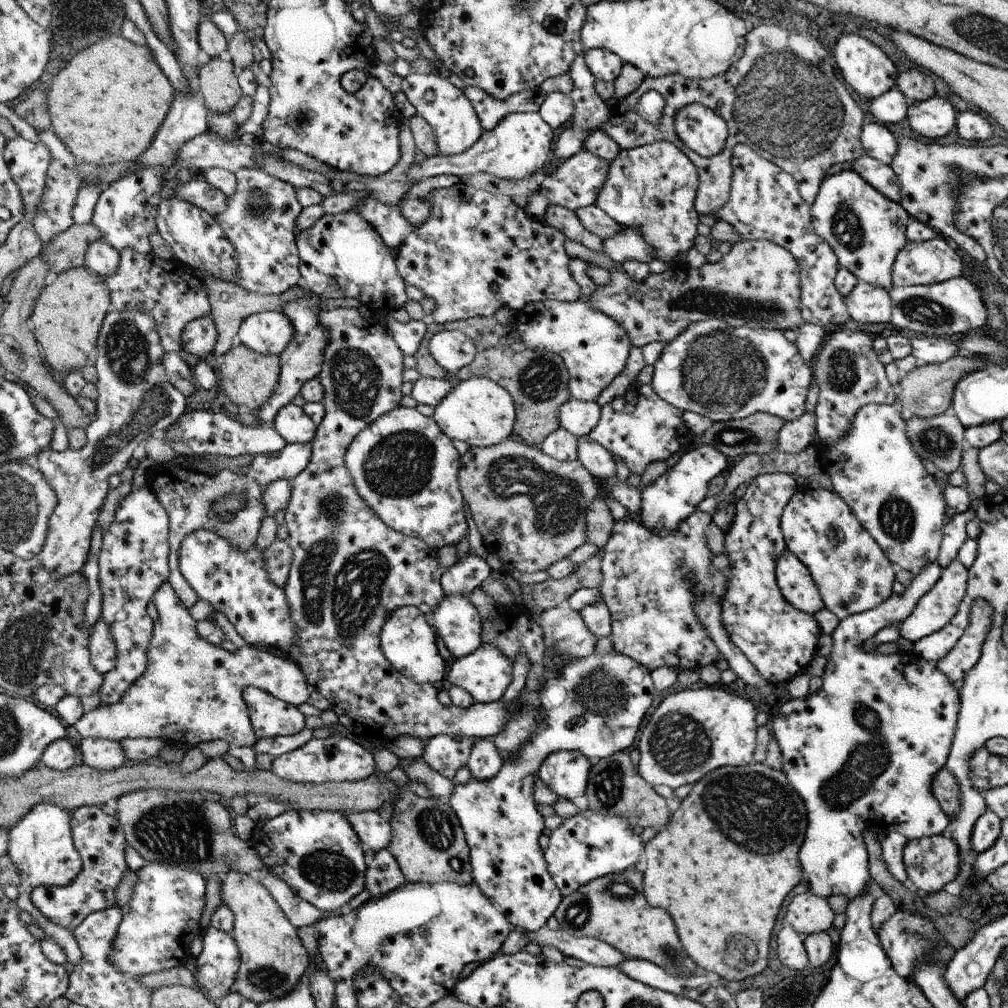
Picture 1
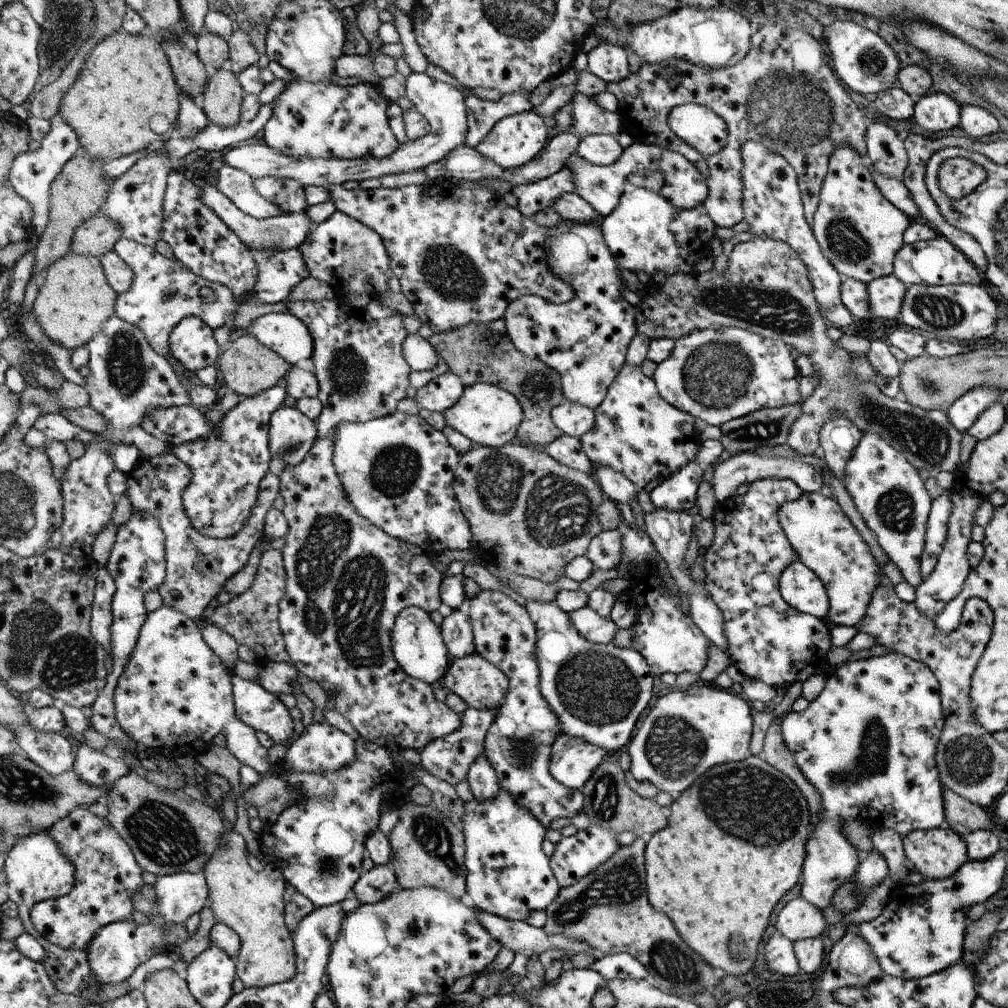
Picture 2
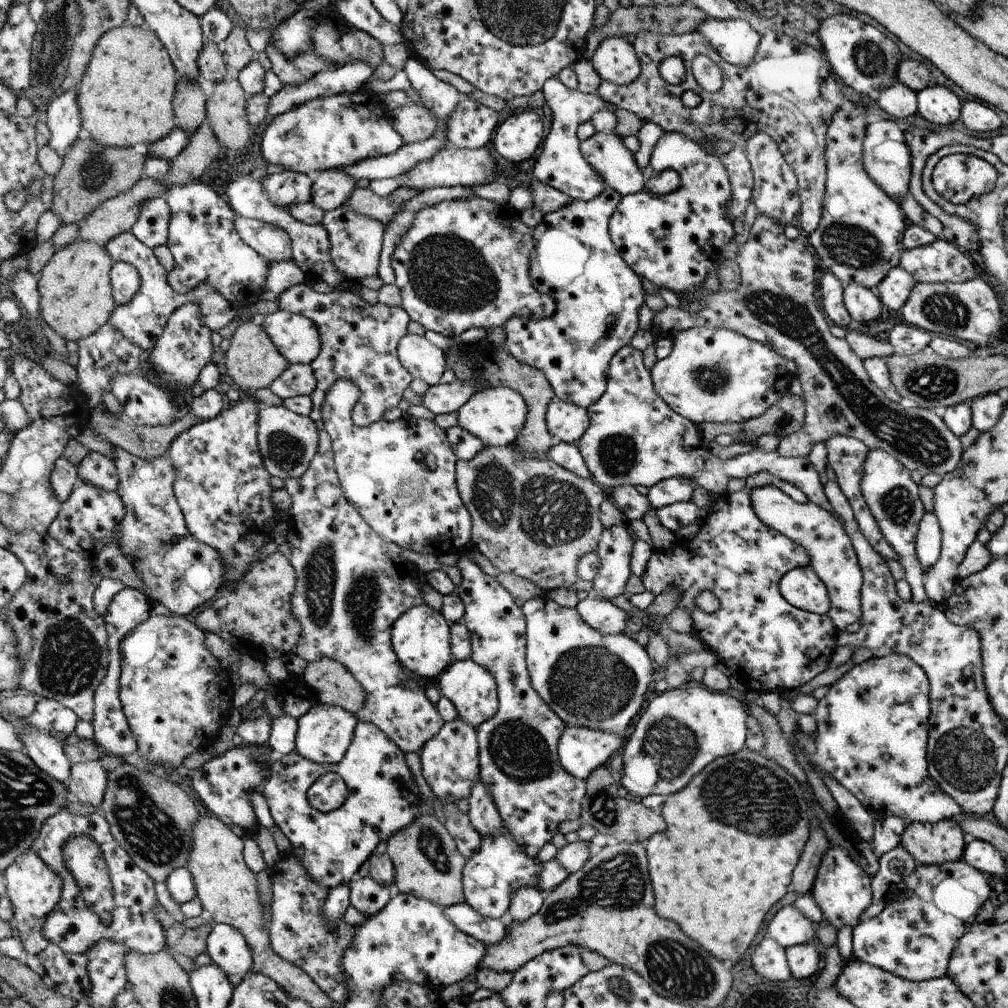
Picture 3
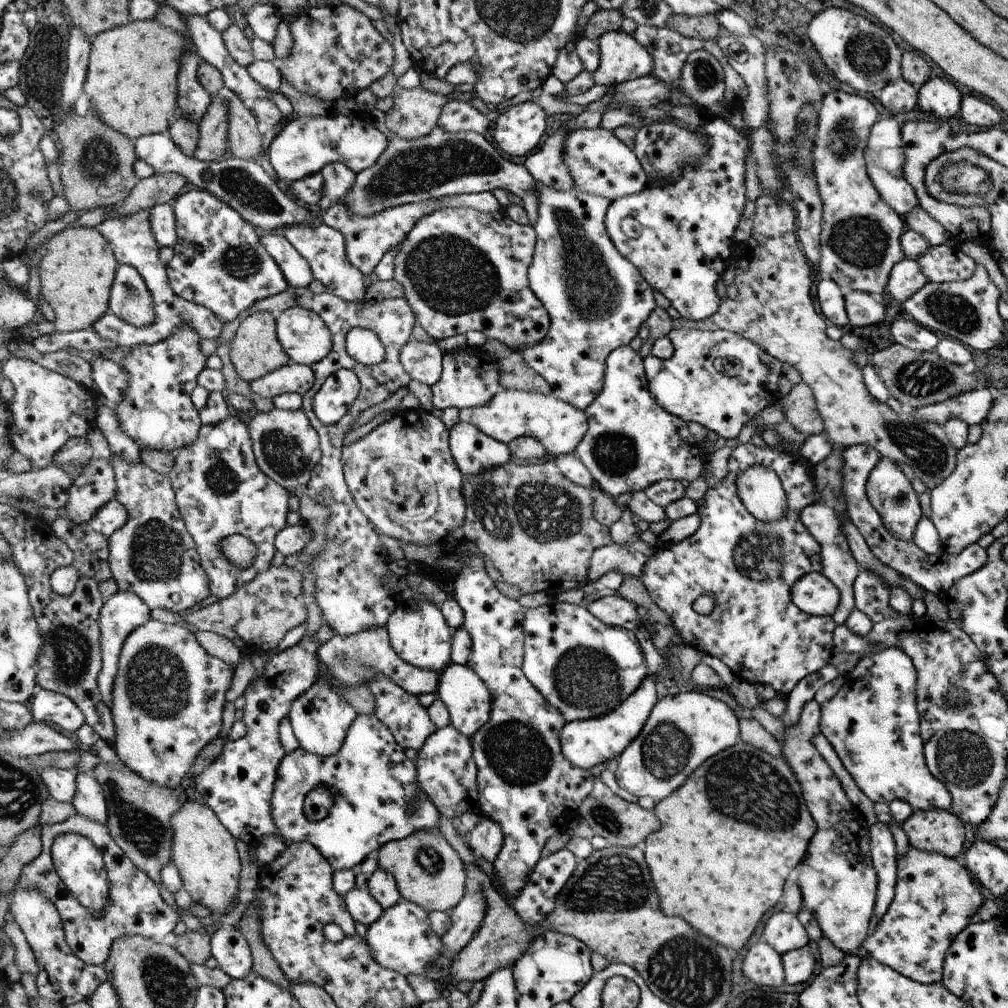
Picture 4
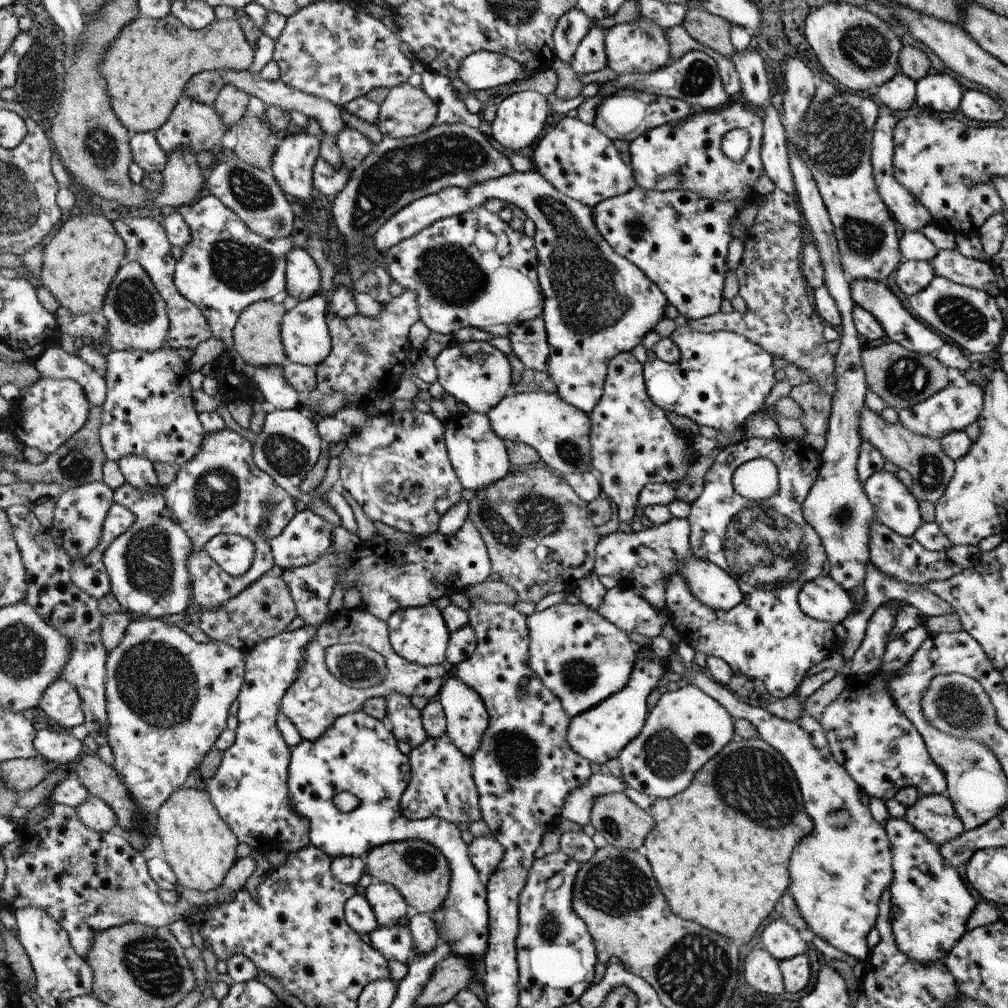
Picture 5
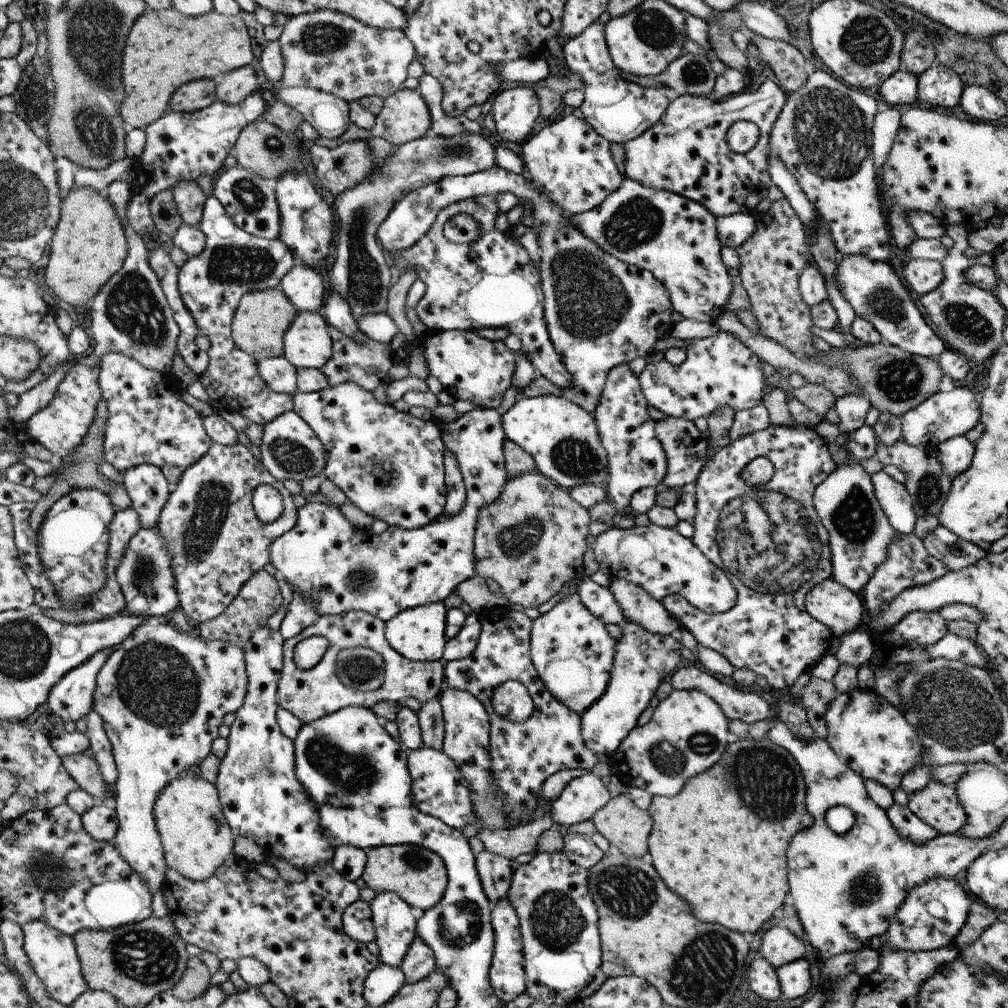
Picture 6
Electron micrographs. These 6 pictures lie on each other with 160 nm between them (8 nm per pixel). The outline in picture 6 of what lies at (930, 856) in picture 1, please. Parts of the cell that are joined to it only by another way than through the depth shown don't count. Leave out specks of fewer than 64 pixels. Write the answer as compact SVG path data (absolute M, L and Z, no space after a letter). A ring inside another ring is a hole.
M931 781L922 791L910 794L907 805L940 835L958 833L967 822L967 813L959 800L957 788L940 781Z

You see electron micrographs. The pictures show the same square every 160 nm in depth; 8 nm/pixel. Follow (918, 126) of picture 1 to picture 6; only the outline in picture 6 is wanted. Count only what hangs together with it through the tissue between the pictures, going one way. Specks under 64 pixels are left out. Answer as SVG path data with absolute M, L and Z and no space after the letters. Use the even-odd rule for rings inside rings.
M936 66L925 70L918 76L917 98L936 108L950 108L960 102L962 94L962 80L960 76L946 68L946 66Z

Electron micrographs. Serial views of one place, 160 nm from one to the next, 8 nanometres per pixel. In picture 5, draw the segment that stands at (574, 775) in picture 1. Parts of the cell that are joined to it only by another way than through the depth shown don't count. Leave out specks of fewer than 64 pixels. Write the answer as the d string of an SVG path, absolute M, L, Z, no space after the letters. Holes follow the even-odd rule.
M645 647L636 658L635 670L626 687L583 715L571 718L567 741L578 756L605 767L609 760L617 758L620 752L640 735L647 721L646 716L649 716L646 698L658 686L660 678L666 672L660 660L661 658L658 658L649 647Z

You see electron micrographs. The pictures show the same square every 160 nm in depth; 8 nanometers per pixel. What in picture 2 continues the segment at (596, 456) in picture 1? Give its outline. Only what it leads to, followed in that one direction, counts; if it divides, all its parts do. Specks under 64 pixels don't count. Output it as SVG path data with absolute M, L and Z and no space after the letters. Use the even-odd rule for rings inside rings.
M593 466L593 475L603 486L605 495L616 505L629 504L632 500L637 500L639 490L629 482L620 472L612 470L610 466Z

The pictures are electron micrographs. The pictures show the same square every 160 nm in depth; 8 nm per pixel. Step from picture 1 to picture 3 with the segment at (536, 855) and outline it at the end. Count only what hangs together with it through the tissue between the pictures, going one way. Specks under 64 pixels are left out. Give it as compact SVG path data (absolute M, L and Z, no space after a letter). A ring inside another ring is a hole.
M546 594L526 601L521 608L527 620L527 666L535 692L567 727L584 727L622 736L622 730L626 730L640 712L648 684L652 682L654 666L646 648L626 636L626 631L614 635L598 632L584 622L575 608L564 608ZM502 826L500 832L490 836L481 836L480 850L468 858L463 869L463 890L466 894L465 904L472 906L478 914L486 918L498 919L507 915L510 910L510 896L516 894L518 888L538 888L538 876L542 872L542 864L538 858L530 858L510 832Z

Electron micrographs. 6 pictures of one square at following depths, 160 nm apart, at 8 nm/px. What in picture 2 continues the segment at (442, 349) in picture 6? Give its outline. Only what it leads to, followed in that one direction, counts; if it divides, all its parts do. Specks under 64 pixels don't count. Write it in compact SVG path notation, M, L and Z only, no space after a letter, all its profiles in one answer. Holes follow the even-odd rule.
M452 370L432 378L427 386L422 386L413 398L419 409L430 412L445 412L458 402L466 388L460 376L456 376Z

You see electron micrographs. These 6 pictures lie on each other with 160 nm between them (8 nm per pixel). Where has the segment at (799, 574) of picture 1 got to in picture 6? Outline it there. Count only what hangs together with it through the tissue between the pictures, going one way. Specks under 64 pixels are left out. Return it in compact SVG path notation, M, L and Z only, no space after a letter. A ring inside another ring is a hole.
M828 578L813 586L806 598L807 611L839 638L856 630L862 620L862 602L849 588Z

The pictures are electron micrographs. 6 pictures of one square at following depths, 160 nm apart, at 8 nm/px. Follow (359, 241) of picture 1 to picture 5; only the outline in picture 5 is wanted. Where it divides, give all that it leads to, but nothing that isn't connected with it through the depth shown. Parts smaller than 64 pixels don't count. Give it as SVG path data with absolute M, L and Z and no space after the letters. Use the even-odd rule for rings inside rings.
M512 172L496 180L486 180L468 188L450 187L442 192L430 194L408 204L402 211L387 221L376 232L376 248L382 254L391 250L396 244L411 238L424 228L447 217L463 214L496 198L508 204L518 206L534 222L535 248L540 248L540 288L543 288L543 320L546 322L547 341L551 346L546 373L552 377L558 389L557 394L582 409L588 416L603 397L603 387L607 379L607 368L620 352L631 352L649 332L655 331L660 320L665 318L664 308L668 300L659 286L636 268L626 257L616 253L611 245L600 235L596 228L595 208L572 200L566 194L554 188L540 172Z

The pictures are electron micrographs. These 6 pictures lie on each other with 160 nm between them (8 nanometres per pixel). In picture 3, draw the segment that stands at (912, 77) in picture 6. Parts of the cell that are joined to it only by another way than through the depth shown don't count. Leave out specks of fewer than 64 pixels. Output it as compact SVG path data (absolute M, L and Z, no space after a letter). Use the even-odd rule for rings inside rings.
M901 82L880 91L878 106L892 118L906 118L917 113L917 94Z

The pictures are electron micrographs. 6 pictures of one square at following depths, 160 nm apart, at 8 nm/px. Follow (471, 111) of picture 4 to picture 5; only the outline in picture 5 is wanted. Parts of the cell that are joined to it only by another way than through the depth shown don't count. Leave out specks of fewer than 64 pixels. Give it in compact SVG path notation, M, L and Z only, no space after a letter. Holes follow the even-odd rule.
M431 69L425 70L422 74L421 89L439 106L435 125L459 123L478 129L482 124L480 114L468 112L463 99L456 95L450 80L440 74Z

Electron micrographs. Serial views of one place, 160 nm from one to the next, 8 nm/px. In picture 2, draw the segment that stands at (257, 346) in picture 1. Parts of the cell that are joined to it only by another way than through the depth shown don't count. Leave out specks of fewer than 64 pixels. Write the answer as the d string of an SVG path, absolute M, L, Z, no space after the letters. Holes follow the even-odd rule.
M269 313L265 316L260 316L260 318L256 318L254 322L250 322L248 328L233 330L229 344L234 342L234 340L238 340L240 336L244 336L244 334L252 334L252 336L255 336L256 340L260 341L260 344L278 353L279 356L282 357L283 360L286 360L291 366L296 365L299 360L311 358L315 350L311 332L298 317L291 313Z

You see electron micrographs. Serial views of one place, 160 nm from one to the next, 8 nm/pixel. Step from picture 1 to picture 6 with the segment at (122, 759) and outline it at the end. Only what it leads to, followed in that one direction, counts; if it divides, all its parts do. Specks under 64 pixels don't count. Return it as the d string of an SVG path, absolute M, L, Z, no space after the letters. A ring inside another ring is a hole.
M99 802L83 816L85 827L96 840L112 843L119 830L119 819L110 802Z

